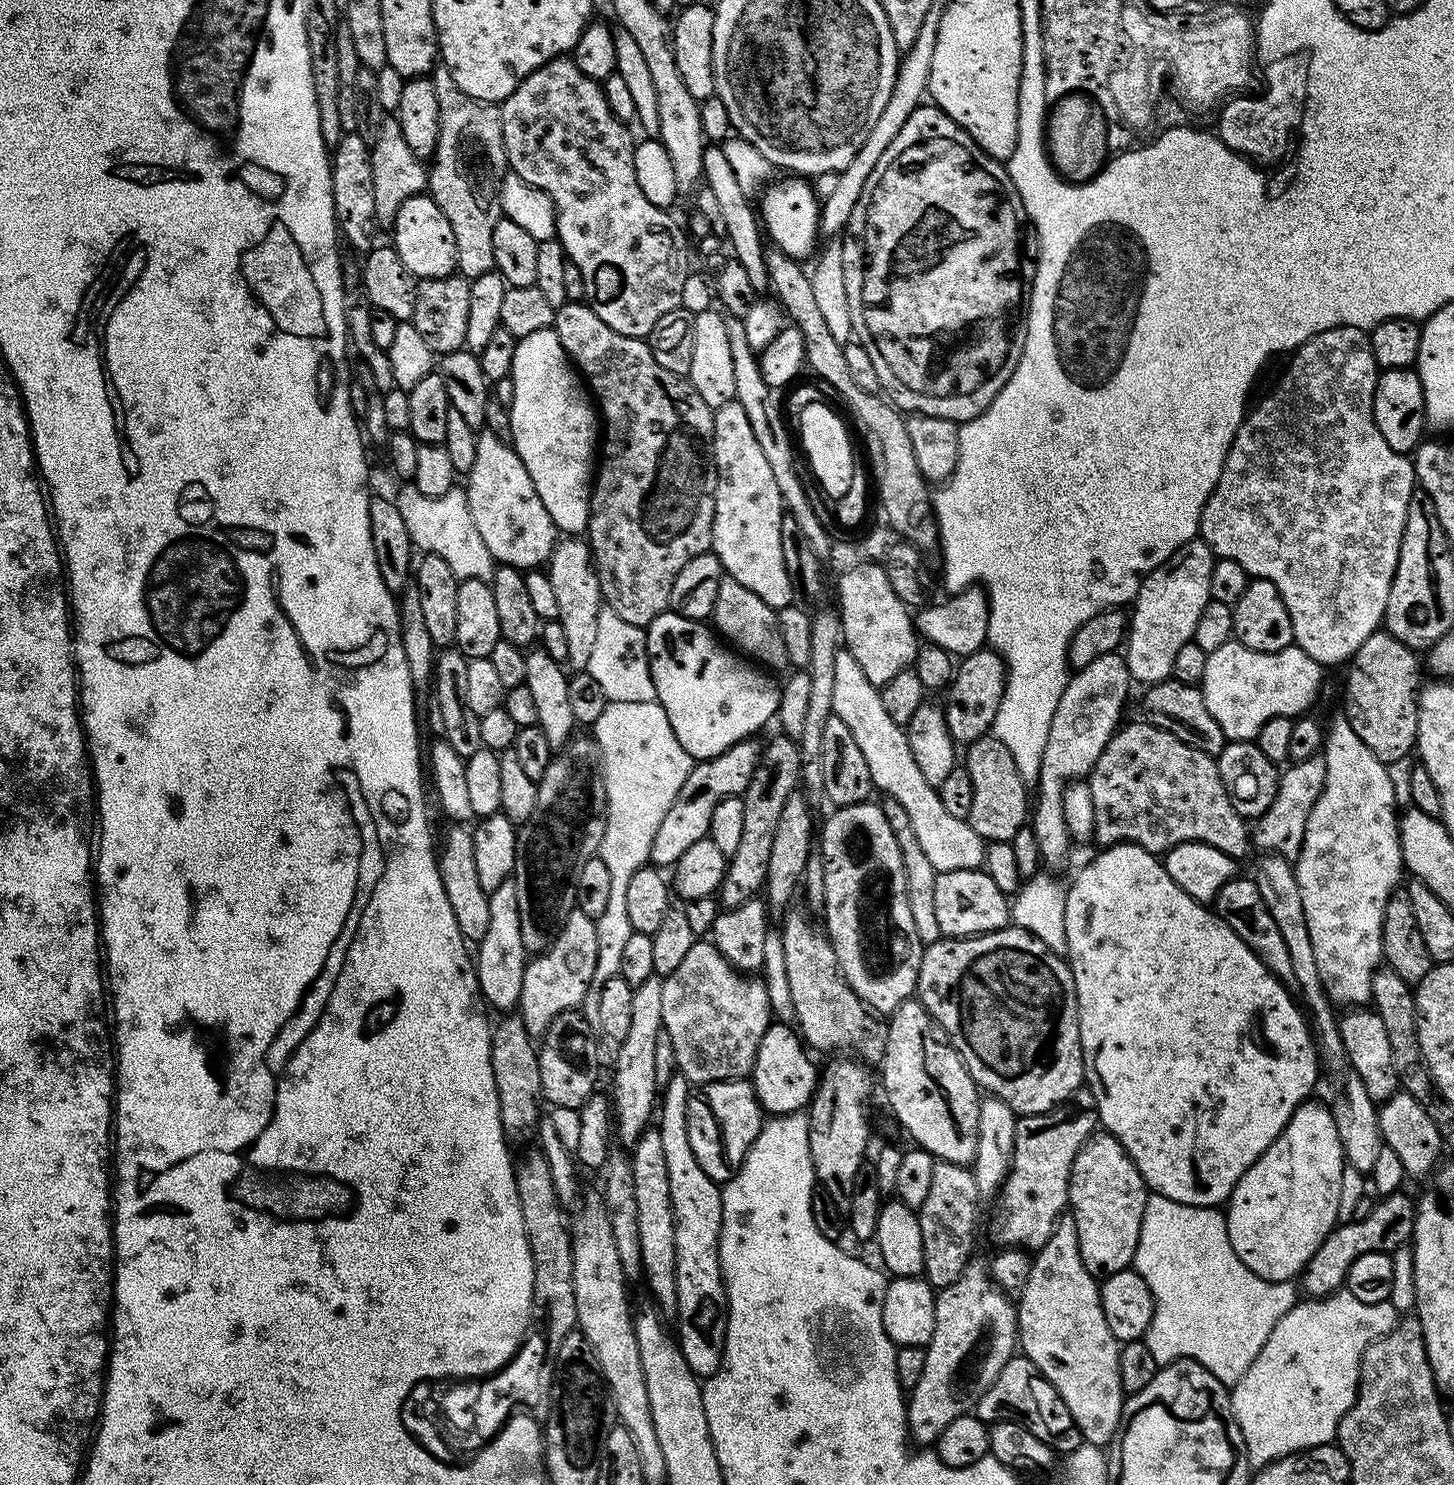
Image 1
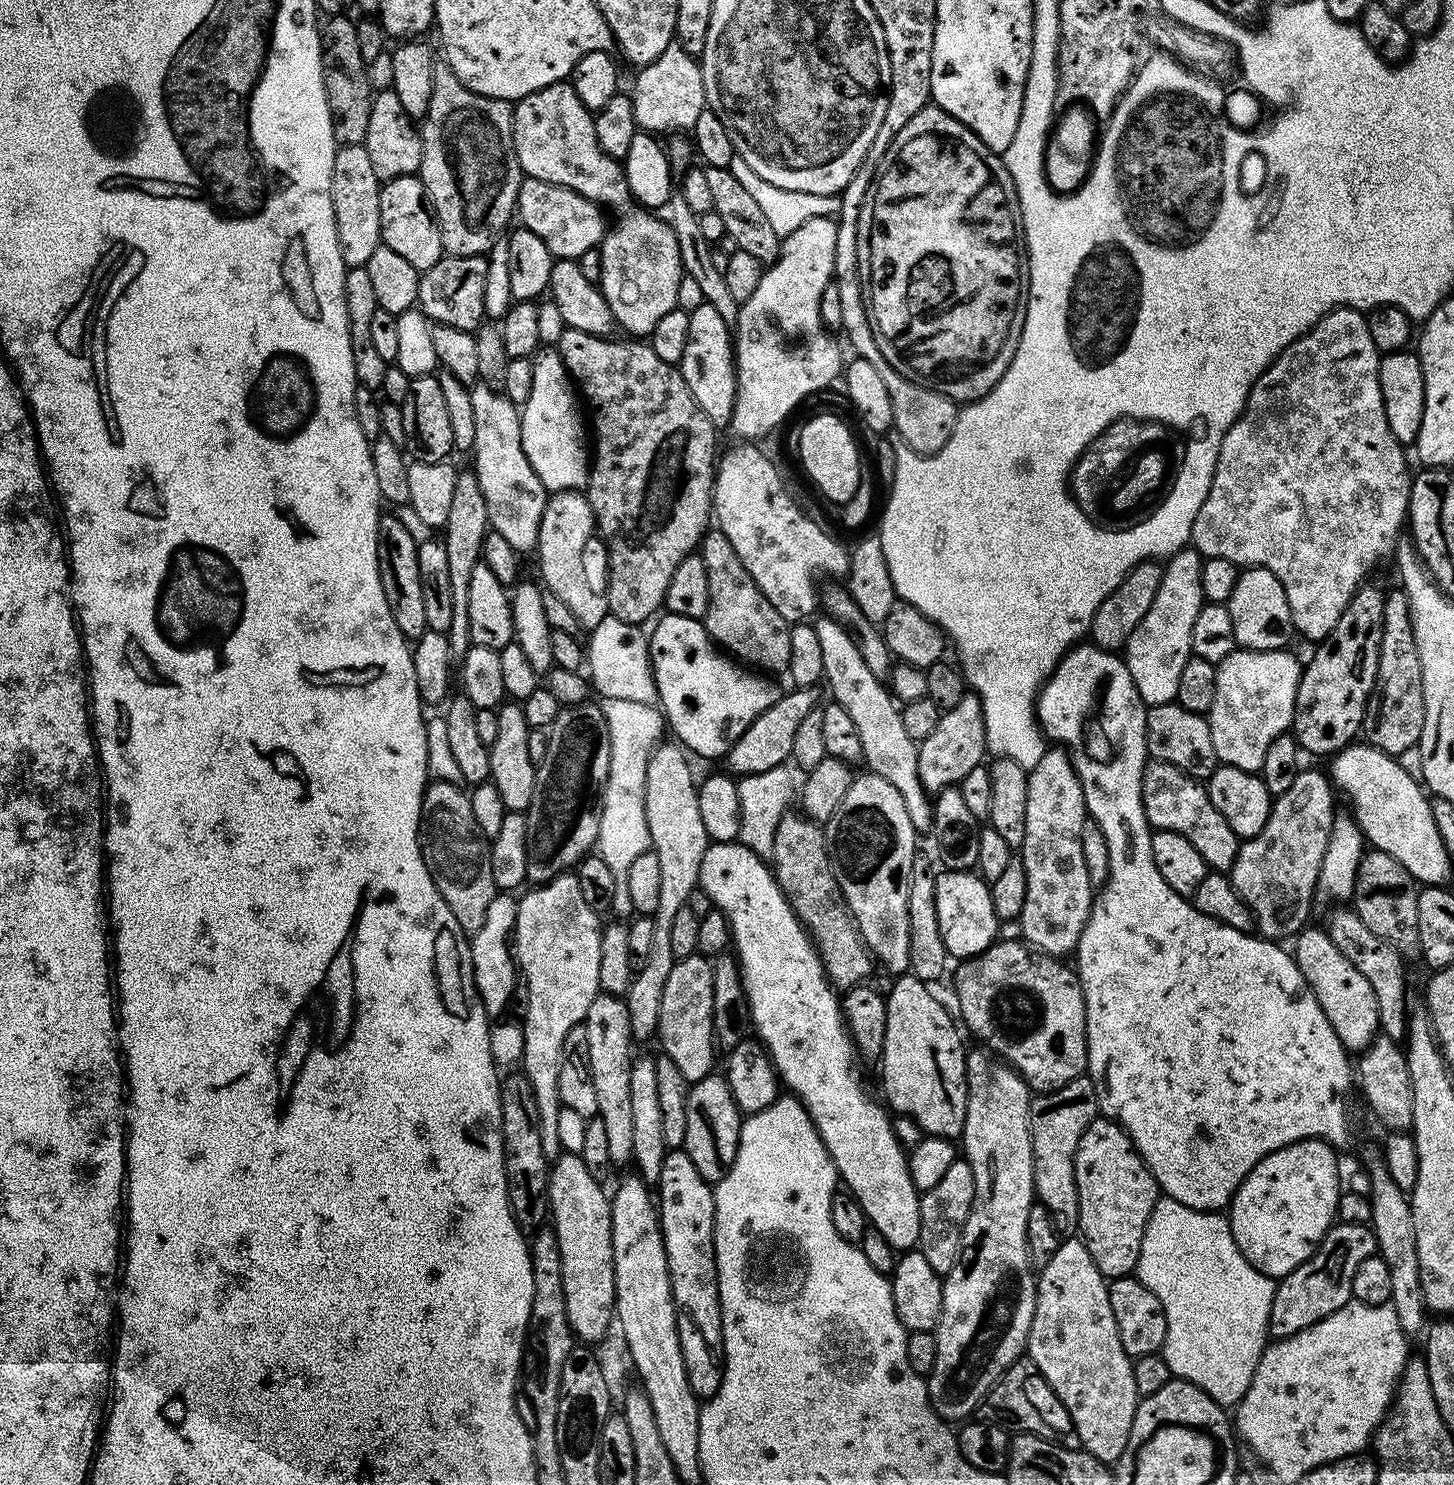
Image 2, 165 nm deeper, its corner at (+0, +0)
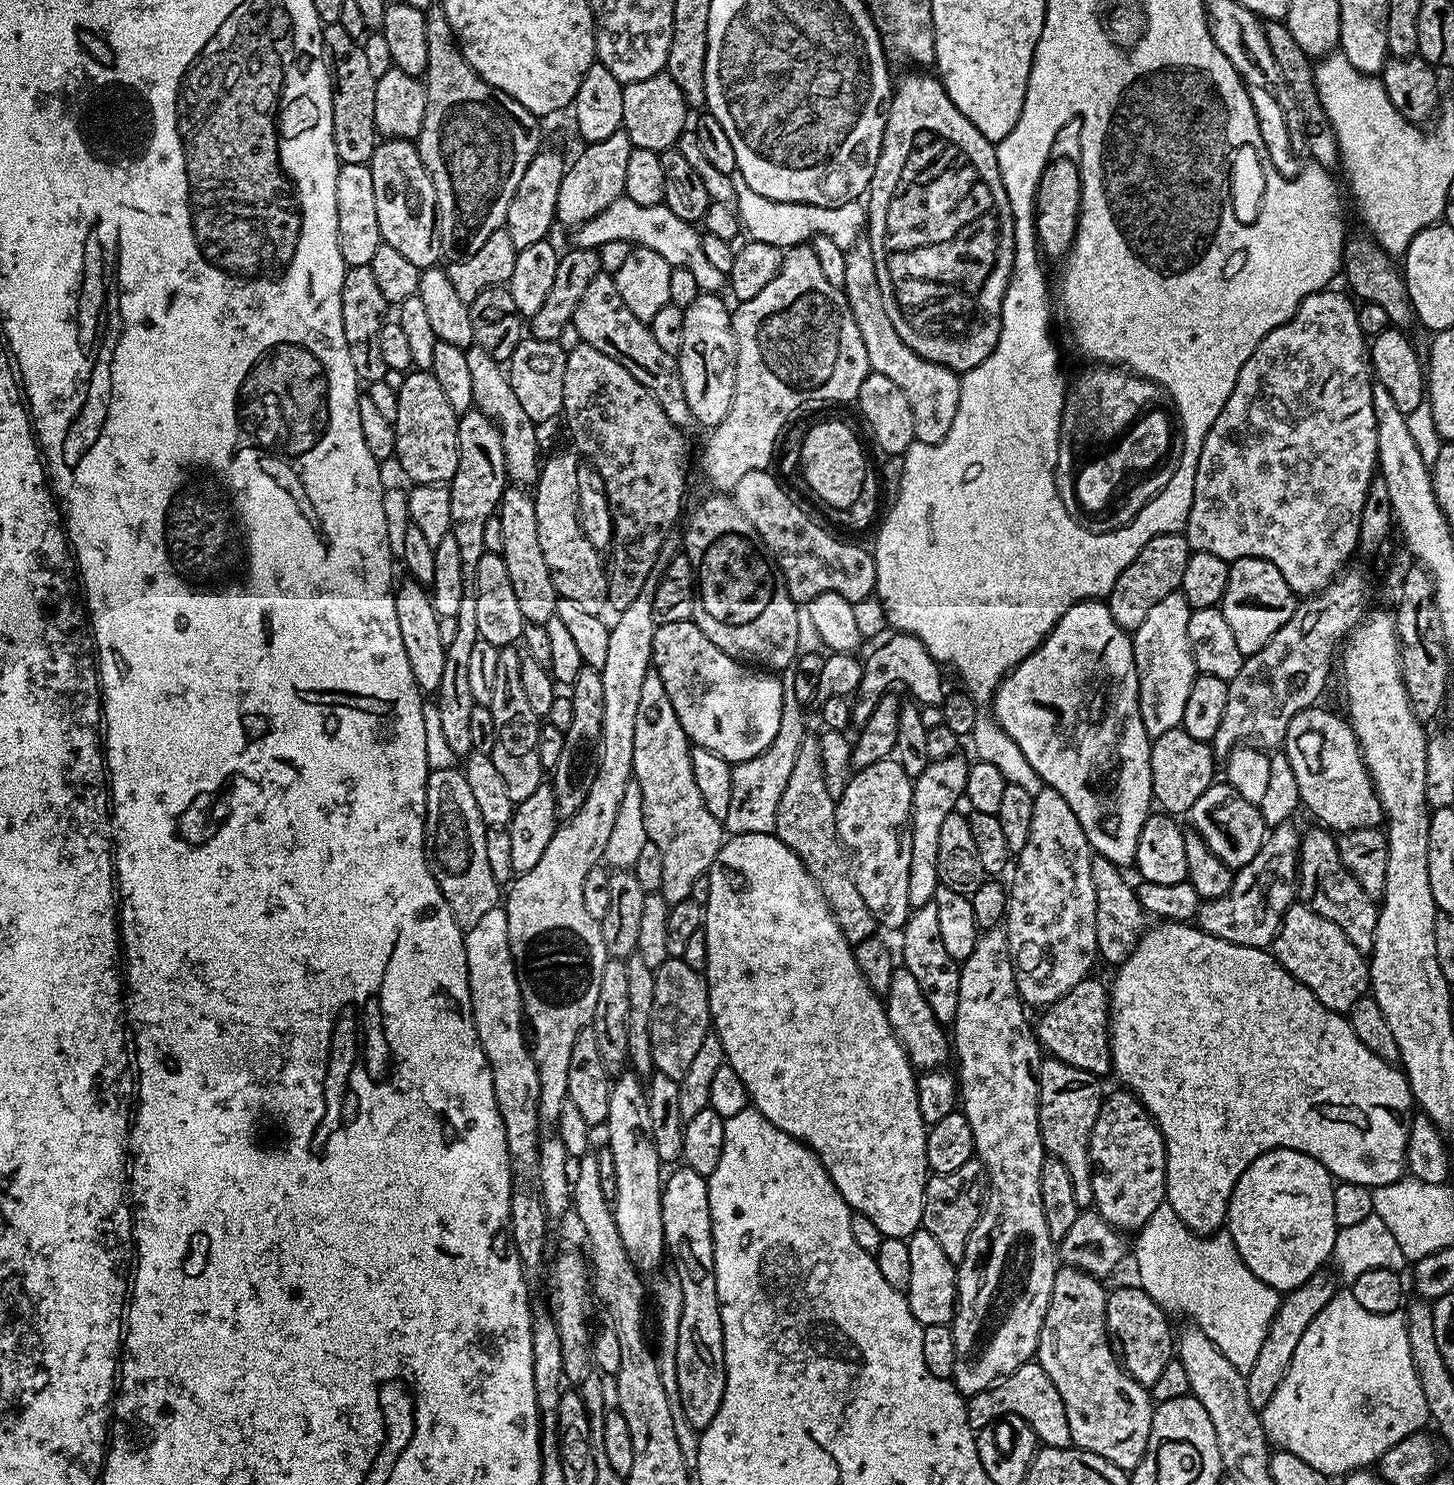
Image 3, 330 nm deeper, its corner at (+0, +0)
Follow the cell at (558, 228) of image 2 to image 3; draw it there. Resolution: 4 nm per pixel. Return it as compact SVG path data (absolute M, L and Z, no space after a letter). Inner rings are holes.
M623 195L617 198L606 210L599 212L594 218L579 225L575 229L577 248L590 248L598 250L604 243L614 242L615 239L628 240L633 246L649 252L655 252L663 263L672 265L673 268L688 268L690 274L698 282L701 293L716 294L726 284L726 274L717 270L706 258L702 251L701 233L696 232L697 225L690 220L678 218L674 210L666 205L655 204L654 206L638 206L638 202L631 200L629 196Z

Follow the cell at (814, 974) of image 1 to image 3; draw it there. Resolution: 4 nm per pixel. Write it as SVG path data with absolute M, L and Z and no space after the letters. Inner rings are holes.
M806 735L798 747L794 770L791 771L786 790L778 802L774 835L783 844L790 846L794 854L798 854L802 866L806 866L818 890L822 890L849 944L855 946L858 942L877 935L878 925L874 914L870 914L870 906L866 906L862 893L858 891L850 857L844 843L836 835L836 801L830 798L830 793L826 790L820 742L815 735Z

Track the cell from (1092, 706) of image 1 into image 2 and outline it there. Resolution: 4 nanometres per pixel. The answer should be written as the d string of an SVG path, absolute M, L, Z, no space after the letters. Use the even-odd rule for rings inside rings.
M1052 746L1045 750L1041 760L1038 761L1038 766L1030 769L1028 782L1032 786L1029 786L1026 790L1026 838L1024 839L1024 845L1018 849L1019 859L1023 860L1024 869L1026 870L1026 902L1022 902L1022 914L1018 921L1020 936L1031 944L1037 952L1045 952L1047 956L1064 958L1067 957L1067 952L1068 955L1075 953L1078 942L1082 938L1082 930L1088 921L1088 915L1092 909L1092 901L1094 899L1094 885L1090 882L1090 874L1086 874L1086 858L1082 858L1082 826L1084 821L1089 819L1088 807L1084 804L1084 791L1080 785L1076 767L1072 764L1072 757L1063 747Z

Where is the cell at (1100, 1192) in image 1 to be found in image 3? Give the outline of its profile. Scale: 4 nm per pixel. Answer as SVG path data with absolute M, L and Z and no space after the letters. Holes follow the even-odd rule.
M1119 1090L1120 1092L1112 1092L1103 1097L1100 1101L1100 1109L1098 1110L1098 1118L1092 1127L1090 1134L1090 1142L1088 1143L1088 1156L1092 1160L1092 1203L1094 1210L1107 1222L1111 1228L1119 1230L1124 1234L1132 1234L1139 1230L1142 1225L1150 1218L1150 1214L1154 1214L1154 1210L1158 1210L1160 1204L1165 1203L1164 1195L1164 1179L1166 1178L1166 1146L1164 1139L1160 1133L1160 1128L1152 1120L1152 1116L1144 1109L1143 1102L1131 1092L1131 1090Z

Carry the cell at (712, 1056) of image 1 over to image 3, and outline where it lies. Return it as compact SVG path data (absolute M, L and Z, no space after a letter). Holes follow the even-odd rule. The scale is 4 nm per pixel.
M669 958L663 966L655 969L654 1010L650 1010L650 1054L652 1067L657 1072L666 1074L666 1078L680 1081L686 1078L686 1070L690 1070L690 1061L702 1046L702 1042L710 1034L712 1010L708 1007L708 981L701 973L696 972L682 958Z

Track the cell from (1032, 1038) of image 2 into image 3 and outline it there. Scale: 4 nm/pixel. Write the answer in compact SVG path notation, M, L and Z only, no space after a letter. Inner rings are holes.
M1085 978L1078 982L1065 996L1058 998L1058 1002L1049 1004L1039 1013L1040 1021L1035 1021L1034 1031L1040 1047L1049 1057L1066 1062L1078 1070L1086 1070L1098 1078L1109 1075L1112 1067L1112 1045L1110 1043L1110 992L1100 980Z

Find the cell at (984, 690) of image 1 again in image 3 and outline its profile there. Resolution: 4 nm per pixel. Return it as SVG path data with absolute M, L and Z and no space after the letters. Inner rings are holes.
M963 754L933 760L926 766L925 772L918 774L912 781L910 825L912 841L910 842L910 887L908 890L912 909L933 903L936 890L941 887L938 878L938 838L942 835L942 821L945 820L946 814L957 811L959 804L956 803L961 803L969 763L969 757L966 758Z

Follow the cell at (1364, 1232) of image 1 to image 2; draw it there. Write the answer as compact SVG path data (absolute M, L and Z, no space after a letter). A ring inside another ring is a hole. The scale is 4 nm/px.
M1333 1223L1328 1233L1316 1245L1314 1254L1298 1270L1286 1274L1276 1285L1274 1302L1270 1306L1268 1319L1269 1337L1285 1340L1287 1336L1298 1334L1342 1310L1342 1306L1353 1303L1352 1279L1366 1258L1377 1255L1376 1236L1367 1224Z

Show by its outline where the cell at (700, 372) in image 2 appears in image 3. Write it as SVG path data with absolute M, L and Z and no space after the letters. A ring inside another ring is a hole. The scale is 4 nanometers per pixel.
M702 294L698 298L694 298L694 302L690 302L690 306L684 309L684 321L682 322L682 350L678 357L680 362L680 373L682 374L682 390L686 390L686 402L692 411L693 421L698 425L705 424L705 429L711 430L717 424L722 422L722 418L726 418L726 414L732 405L732 399L736 393L736 339L734 338L734 330L732 329L732 312L730 308L720 301L721 297L716 294Z

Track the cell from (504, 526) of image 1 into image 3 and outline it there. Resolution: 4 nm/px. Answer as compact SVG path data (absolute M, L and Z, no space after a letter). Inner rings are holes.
M475 343L466 351L466 367L470 370L470 386L474 389L473 405L479 411L485 412L491 420L495 420L496 425L500 427L509 481L520 486L535 485L540 476L542 463L540 444L536 441L538 428L530 418L526 418L526 410L522 410L522 406L510 386L507 371L486 349Z

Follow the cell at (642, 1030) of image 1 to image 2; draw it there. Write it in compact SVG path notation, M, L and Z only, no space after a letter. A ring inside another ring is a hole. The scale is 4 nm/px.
M661 742L650 754L650 762L646 766L646 790L644 791L644 805L646 806L646 826L650 830L652 839L651 851L658 854L660 897L658 910L651 917L654 922L654 934L650 941L650 954L646 954L644 964L635 969L632 985L626 997L630 1010L630 1030L633 1041L648 1040L657 1035L660 1026L660 1011L662 1010L662 990L666 990L666 978L670 978L670 970L676 965L676 955L670 943L670 929L678 910L688 907L690 890L694 890L700 883L702 870L702 854L706 854L710 843L706 834L706 826L702 826L702 810L698 810L698 780L692 777L692 768L688 765L689 753L679 743Z

